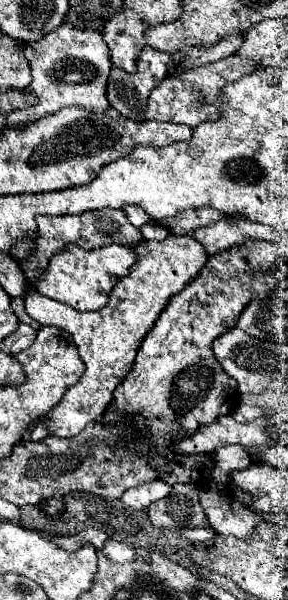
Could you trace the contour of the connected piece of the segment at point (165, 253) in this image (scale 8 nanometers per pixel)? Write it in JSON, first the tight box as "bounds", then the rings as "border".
{"bounds":[25,235,209,437],"border":[[[169,235],[165,241],[143,239],[141,243],[137,243],[137,247],[133,247],[133,251],[137,253],[137,265],[133,265],[129,275],[125,275],[113,287],[113,293],[109,295],[109,305],[105,305],[105,309],[78,312],[37,291],[25,297],[25,309],[29,317],[39,321],[41,325],[61,327],[73,335],[79,355],[87,367],[81,379],[65,391],[63,401],[57,403],[49,411],[49,415],[43,417],[49,435],[75,437],[85,429],[87,423],[103,417],[113,399],[115,387],[129,373],[147,331],[153,327],[169,299],[183,291],[185,285],[195,279],[209,257],[199,241],[179,235]]]}

